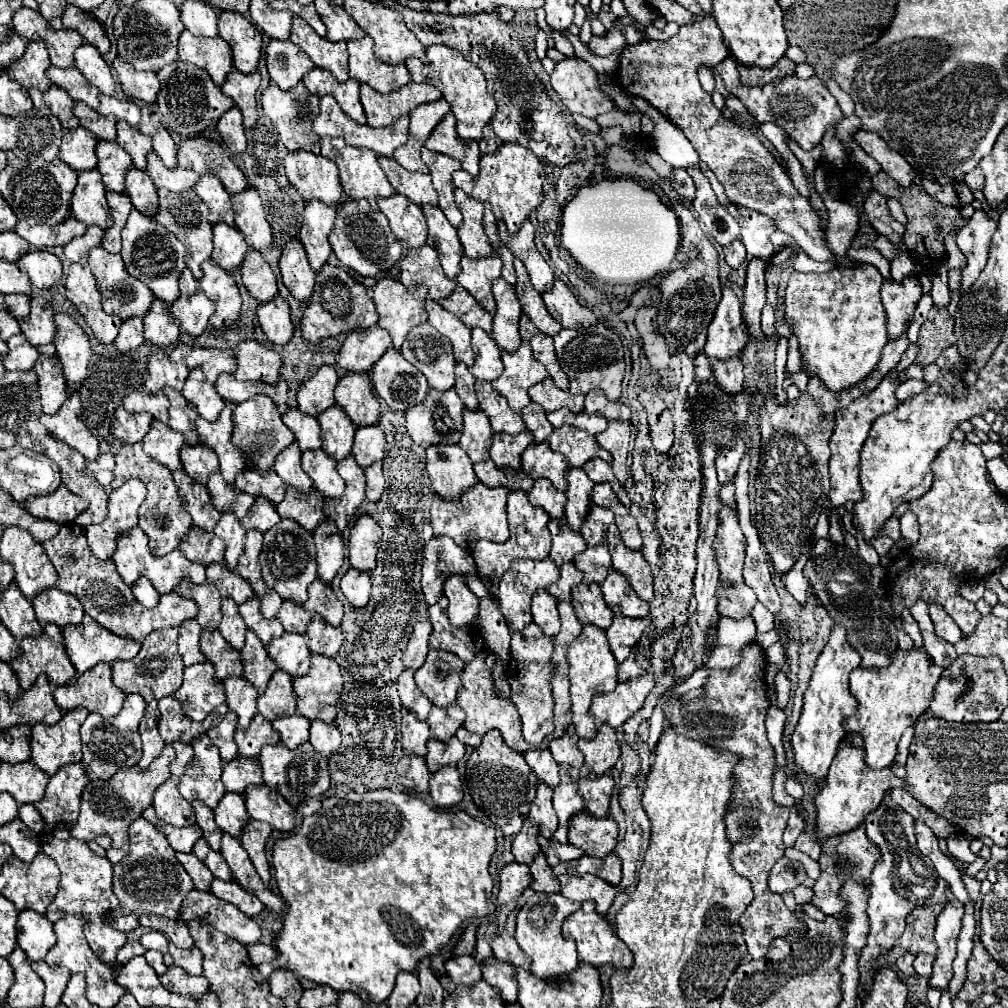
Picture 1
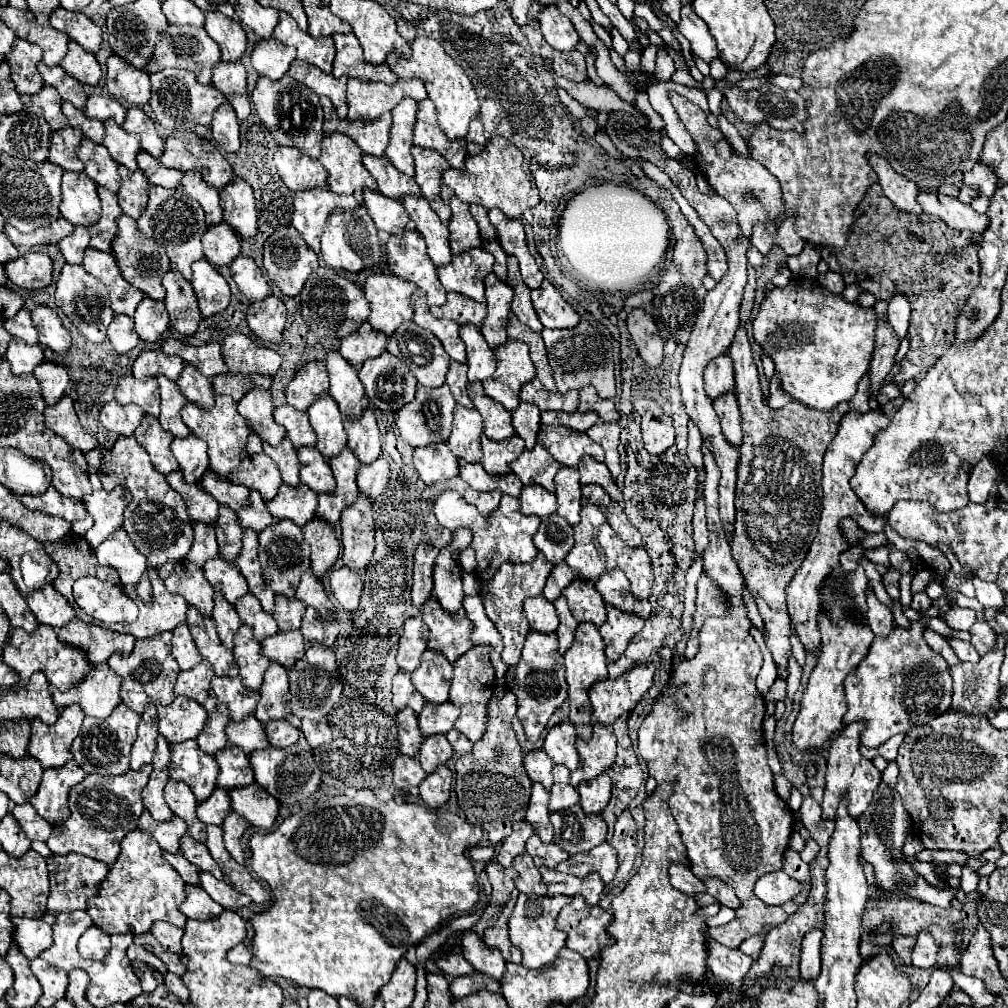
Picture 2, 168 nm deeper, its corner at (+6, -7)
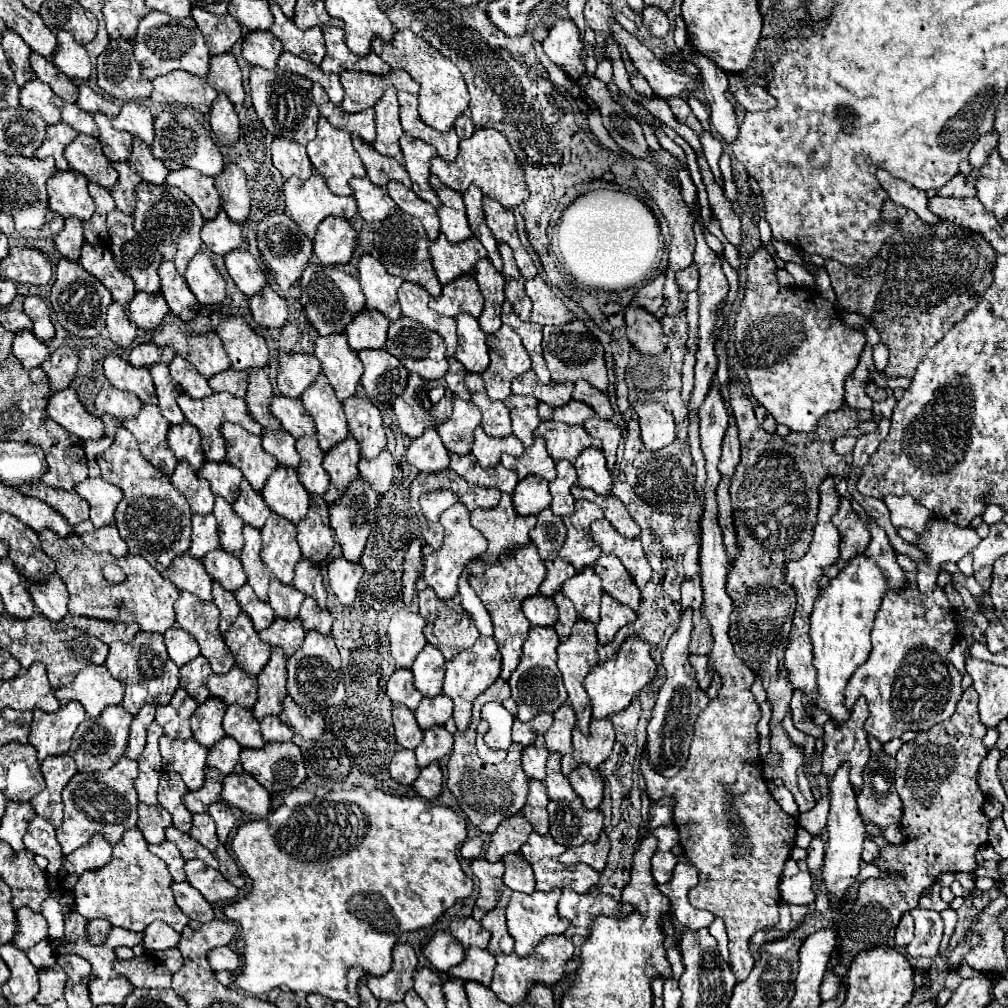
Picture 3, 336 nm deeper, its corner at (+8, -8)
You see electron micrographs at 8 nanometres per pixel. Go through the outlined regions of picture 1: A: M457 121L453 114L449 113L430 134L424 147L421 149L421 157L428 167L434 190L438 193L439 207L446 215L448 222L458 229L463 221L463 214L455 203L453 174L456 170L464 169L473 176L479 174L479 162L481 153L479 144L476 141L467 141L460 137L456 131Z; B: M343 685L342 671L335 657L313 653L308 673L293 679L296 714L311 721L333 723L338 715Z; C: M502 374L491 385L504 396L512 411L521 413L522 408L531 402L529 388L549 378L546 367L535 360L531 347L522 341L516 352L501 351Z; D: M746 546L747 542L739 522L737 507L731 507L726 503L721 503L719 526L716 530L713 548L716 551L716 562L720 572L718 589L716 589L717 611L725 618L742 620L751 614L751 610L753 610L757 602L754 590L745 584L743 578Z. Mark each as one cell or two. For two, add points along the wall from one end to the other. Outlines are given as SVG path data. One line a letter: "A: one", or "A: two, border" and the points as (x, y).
A: two, border (424, 147), (431, 151), (438, 151), (444, 155), (454, 157), (460, 163), (461, 168)
B: one
C: one
D: one

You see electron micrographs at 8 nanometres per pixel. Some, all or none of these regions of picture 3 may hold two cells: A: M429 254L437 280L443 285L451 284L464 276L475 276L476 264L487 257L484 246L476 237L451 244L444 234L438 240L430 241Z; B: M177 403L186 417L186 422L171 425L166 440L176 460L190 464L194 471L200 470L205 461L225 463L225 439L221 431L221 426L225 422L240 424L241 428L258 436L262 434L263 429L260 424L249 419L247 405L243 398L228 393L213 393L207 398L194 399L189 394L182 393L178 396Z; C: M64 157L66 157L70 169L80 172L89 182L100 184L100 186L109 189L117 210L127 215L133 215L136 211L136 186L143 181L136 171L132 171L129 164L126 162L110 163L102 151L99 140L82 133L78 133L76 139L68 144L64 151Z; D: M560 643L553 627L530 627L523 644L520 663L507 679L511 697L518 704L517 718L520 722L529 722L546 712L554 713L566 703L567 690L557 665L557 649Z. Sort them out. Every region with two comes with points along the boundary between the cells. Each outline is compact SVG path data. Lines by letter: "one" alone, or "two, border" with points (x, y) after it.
A: one
B: two, border (186, 422), (189, 422), (198, 432), (205, 460)
C: two, border (112, 163), (111, 166), (118, 177), (110, 189)
D: one

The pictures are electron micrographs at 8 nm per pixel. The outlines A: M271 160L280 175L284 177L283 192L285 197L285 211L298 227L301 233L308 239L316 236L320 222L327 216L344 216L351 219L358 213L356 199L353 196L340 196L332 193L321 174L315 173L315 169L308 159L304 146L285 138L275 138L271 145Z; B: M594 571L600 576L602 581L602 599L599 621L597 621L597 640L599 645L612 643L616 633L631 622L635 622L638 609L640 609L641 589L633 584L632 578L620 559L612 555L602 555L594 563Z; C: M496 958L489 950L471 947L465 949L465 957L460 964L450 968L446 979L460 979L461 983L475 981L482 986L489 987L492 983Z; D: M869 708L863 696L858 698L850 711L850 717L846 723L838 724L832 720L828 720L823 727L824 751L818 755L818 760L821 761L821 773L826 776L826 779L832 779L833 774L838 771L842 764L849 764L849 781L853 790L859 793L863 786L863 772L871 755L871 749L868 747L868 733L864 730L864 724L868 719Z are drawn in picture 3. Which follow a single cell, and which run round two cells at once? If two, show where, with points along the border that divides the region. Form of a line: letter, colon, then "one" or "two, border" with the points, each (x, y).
A: two, border (315, 173), (305, 179), (292, 176), (284, 181)
B: two, border (603, 592), (605, 591), (624, 606), (629, 606), (636, 613)
C: one
D: one

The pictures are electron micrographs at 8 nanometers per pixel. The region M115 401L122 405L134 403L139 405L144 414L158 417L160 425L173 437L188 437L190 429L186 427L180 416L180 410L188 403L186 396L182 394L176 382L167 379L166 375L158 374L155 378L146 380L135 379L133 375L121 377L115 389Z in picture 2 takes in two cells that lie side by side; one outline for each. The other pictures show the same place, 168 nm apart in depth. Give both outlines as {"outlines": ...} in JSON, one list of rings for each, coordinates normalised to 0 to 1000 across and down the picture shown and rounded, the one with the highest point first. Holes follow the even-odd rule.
{"outlines":[[[[157,371],[154,376],[158,383],[160,407],[157,414],[159,422],[172,434],[187,434],[188,426],[185,424],[179,413],[179,407],[187,400],[175,379],[166,376],[165,372]]],[[[132,372],[120,374],[114,386],[114,398],[121,402],[138,402],[143,411],[159,413],[160,395],[156,376],[134,376]]]]}

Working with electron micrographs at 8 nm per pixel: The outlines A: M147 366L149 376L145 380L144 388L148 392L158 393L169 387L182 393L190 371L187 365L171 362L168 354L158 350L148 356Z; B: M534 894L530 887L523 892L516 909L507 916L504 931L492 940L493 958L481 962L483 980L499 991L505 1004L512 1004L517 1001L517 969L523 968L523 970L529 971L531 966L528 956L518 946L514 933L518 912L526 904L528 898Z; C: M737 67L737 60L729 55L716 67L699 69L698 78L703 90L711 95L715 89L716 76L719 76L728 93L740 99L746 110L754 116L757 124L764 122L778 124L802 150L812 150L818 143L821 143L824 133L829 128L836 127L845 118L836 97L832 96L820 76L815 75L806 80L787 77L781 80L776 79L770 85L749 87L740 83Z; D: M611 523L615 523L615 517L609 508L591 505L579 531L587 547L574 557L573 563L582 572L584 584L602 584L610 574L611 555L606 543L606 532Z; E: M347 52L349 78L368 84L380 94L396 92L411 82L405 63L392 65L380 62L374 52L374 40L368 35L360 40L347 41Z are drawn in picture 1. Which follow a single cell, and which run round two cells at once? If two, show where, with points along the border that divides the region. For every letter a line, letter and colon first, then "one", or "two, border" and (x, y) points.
A: one
B: two, border (493, 957), (510, 963), (516, 969)
C: one
D: one
E: one

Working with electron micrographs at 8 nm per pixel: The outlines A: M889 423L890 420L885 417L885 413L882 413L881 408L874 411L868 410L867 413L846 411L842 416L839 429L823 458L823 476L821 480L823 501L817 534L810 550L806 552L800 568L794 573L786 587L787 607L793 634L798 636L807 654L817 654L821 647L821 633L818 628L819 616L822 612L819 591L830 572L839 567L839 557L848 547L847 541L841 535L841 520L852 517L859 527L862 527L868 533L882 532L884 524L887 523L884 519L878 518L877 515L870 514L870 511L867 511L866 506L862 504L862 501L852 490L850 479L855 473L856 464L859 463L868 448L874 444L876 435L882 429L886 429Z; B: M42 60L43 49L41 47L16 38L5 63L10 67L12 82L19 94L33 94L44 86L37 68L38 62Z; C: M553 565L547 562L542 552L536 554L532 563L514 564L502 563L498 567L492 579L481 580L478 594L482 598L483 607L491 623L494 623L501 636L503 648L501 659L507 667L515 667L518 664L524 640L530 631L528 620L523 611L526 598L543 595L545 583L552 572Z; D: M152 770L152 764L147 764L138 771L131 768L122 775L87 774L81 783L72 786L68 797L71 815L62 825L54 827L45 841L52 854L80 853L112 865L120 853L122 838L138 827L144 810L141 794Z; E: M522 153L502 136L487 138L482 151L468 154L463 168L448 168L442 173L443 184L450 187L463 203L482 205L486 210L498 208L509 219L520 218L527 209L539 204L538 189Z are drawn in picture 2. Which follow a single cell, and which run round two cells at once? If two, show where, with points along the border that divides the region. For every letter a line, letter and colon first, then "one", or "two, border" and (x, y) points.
A: one
B: one
C: one
D: one
E: one

